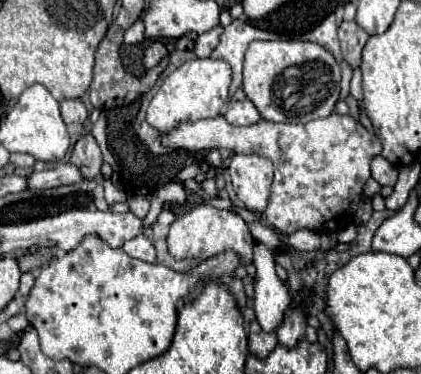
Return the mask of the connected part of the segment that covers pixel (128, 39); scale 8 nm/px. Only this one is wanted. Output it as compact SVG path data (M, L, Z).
M138 18L138 22L134 22L128 30L126 30L126 34L124 34L124 44L136 44L136 42L142 42L144 40L144 26L142 26L142 22L140 22L140 18Z

